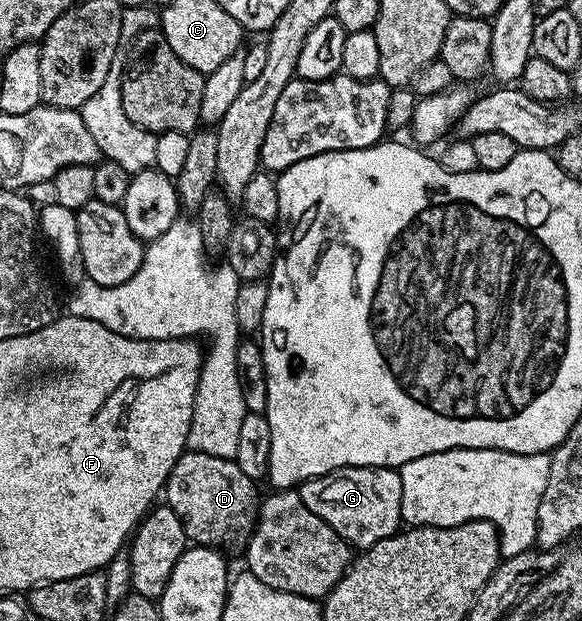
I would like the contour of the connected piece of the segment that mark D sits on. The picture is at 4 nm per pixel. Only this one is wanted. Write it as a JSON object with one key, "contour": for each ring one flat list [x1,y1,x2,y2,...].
{"contour":[[186,451,175,463,175,467,171,467,169,477,165,480,163,501,171,511,175,511,175,515,179,515,185,536,190,542,212,546,214,543,221,543,217,541,225,541,228,537,235,536,240,529,250,528,259,505,257,488,250,477,239,471,236,461,228,457,212,457,206,453]]}

